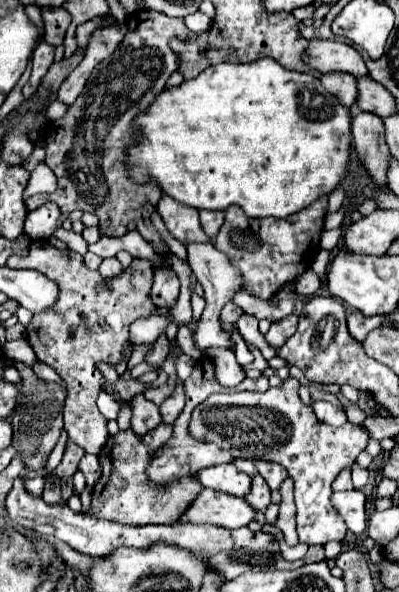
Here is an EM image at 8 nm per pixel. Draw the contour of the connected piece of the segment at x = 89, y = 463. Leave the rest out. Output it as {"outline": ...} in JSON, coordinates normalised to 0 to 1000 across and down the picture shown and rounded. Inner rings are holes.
{"outline":[[[213,767],[198,780],[198,791],[218,807],[218,821],[233,821],[238,811],[248,807],[248,774],[233,767]]]}

